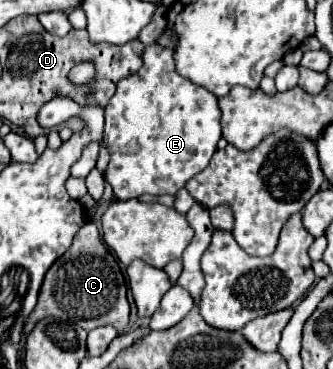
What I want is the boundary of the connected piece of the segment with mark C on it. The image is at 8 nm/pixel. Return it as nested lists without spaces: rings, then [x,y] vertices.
[[[87,223],[75,237],[73,245],[65,255],[61,255],[45,275],[45,281],[39,291],[39,301],[33,313],[29,315],[23,333],[27,335],[43,317],[69,319],[71,323],[81,325],[85,331],[91,331],[101,325],[113,325],[119,333],[129,323],[129,303],[127,303],[127,285],[121,273],[117,259],[103,245],[99,229],[95,223]]]

